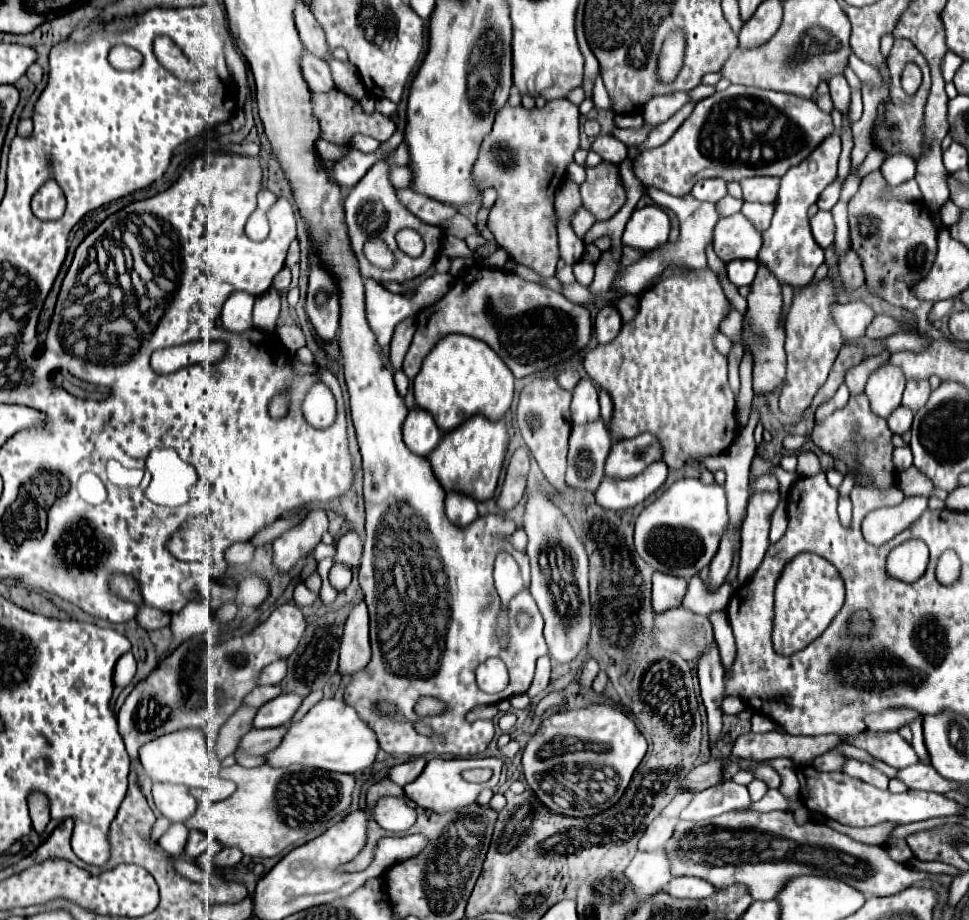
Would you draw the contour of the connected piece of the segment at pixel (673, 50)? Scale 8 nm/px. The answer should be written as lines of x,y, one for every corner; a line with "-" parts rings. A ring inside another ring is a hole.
671,35
667,43
663,45
661,57
659,57
659,75
661,81
671,81
679,73
683,64
685,40
681,35

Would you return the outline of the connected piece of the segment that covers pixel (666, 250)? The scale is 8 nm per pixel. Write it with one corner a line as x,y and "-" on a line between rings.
647,187
647,195
661,207
671,209
681,223
681,235
675,243
663,243
661,247
653,249
651,255
643,255
639,261
631,263
629,267
625,267
619,277
613,281
611,289
613,291
621,291
627,295
639,295
641,291
645,291
667,267
691,267
691,269
699,269
699,267
707,267
707,257
705,257
705,249
713,243
713,227
719,221
719,211
715,203
703,203
693,199
691,195
683,195
683,197
673,197
669,193
663,193
655,187

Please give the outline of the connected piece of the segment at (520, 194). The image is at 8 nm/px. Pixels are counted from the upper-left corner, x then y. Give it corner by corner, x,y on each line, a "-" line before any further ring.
567,99
549,101
543,109
505,105
475,165
483,189
495,187
499,197
489,213
487,227
497,245
511,251
511,257
531,267
541,277
553,277
559,263
553,197
565,177
573,153
579,149
579,107

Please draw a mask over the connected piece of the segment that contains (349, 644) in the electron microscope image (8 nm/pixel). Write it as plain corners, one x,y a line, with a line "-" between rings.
365,601
357,603
345,623
345,633
341,639
339,671
343,675
353,675
363,669
371,659
369,649
369,611

